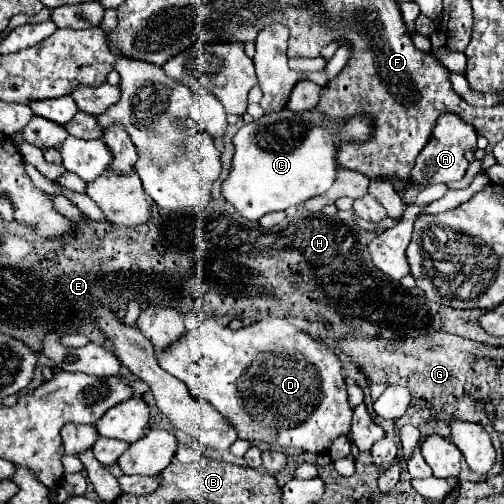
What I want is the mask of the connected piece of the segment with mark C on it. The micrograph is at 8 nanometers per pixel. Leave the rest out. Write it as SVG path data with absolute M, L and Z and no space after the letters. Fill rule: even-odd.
M283 110L265 118L267 122L249 122L235 134L231 172L221 186L221 196L247 220L259 220L269 212L299 206L329 190L335 180L335 136L325 130L317 112Z

